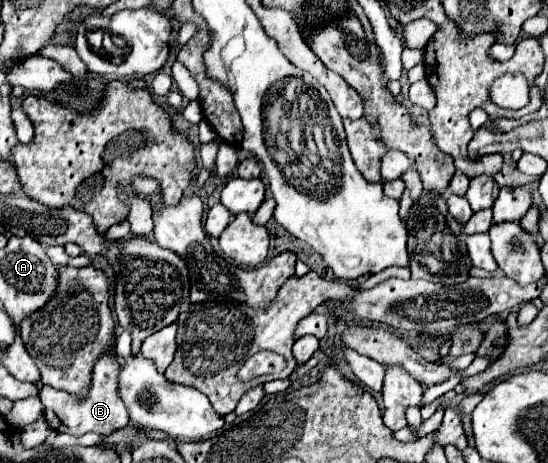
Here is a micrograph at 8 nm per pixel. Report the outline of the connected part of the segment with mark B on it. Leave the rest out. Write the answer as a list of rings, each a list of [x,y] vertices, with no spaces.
[[[112,352],[98,358],[98,362],[94,366],[92,388],[88,390],[86,396],[72,396],[68,392],[48,388],[48,386],[44,386],[38,396],[44,404],[44,416],[56,432],[64,432],[64,434],[72,434],[72,436],[82,436],[86,432],[110,434],[110,432],[116,432],[118,428],[128,426],[128,422],[130,422],[126,406],[122,404],[122,398],[118,396],[118,362]]]

